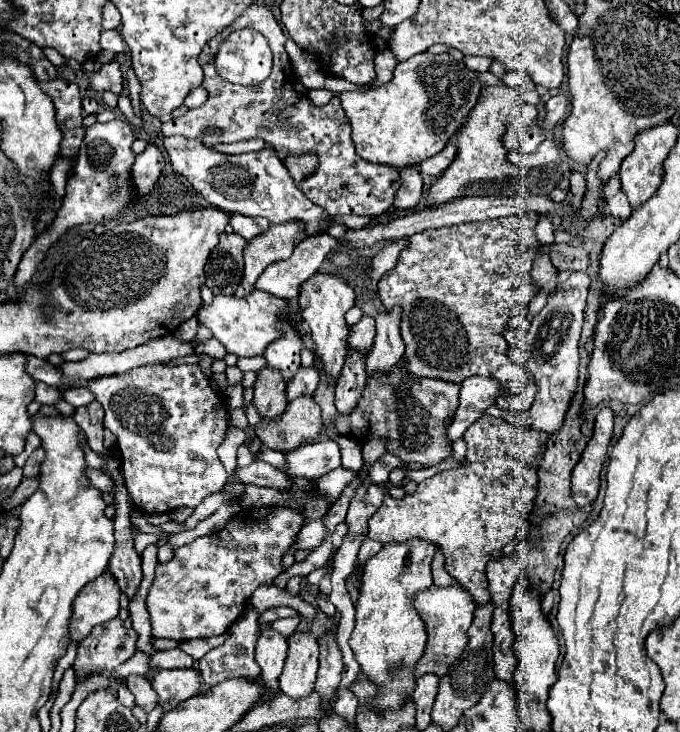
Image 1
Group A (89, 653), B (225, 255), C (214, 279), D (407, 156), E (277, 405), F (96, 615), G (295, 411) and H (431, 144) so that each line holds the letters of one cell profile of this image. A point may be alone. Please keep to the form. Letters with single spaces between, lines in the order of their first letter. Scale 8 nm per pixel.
A
B C
D H
E
F
G

